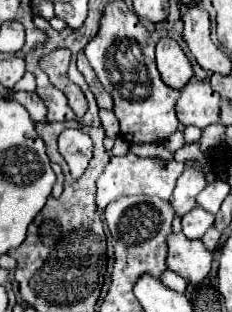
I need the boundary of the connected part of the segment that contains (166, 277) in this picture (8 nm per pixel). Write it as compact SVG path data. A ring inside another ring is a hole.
M165 269L161 275L163 275L161 281L167 283L171 289L175 289L177 293L183 293L183 291L185 291L185 285L187 285L187 283L185 283L185 279L183 279L181 275L175 275L171 269Z

